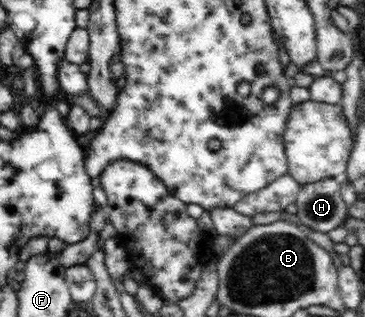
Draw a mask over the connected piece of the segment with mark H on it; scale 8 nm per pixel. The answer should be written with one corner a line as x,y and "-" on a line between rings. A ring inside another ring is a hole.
334,178
303,184
295,204
300,221
320,233
343,225
349,213
346,202
340,196
340,183

